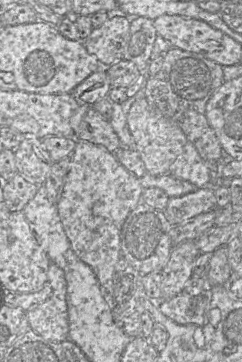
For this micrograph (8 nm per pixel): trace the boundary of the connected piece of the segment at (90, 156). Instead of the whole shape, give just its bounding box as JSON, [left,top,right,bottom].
[56,140,144,305]

